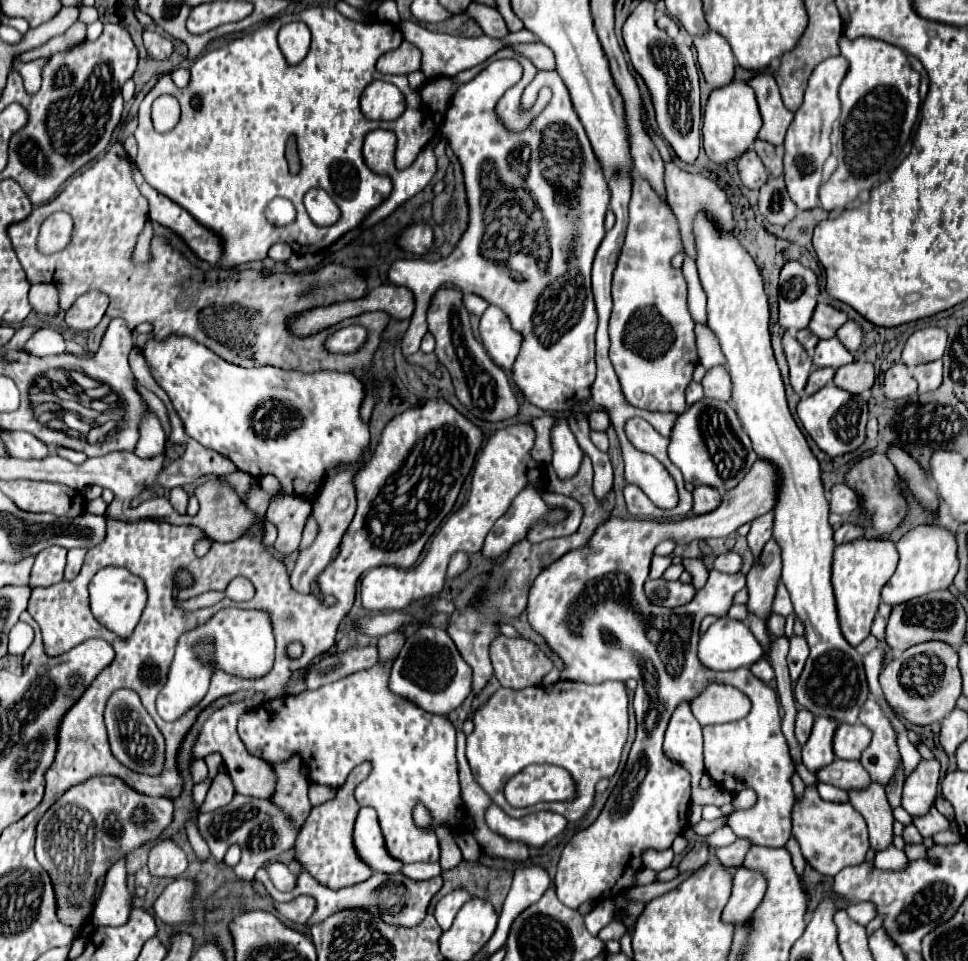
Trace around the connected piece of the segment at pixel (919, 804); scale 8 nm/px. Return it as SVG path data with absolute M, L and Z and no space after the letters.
M921 759L913 773L905 779L901 805L909 815L925 815L937 795L941 765L937 759Z

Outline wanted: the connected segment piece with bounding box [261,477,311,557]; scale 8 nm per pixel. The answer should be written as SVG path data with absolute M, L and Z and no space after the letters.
M263 477L261 479L261 489L271 495L271 503L267 509L267 519L277 525L279 537L273 543L275 551L281 557L287 557L297 551L299 541L301 541L301 531L303 525L311 513L311 507L303 499L293 499L287 495L279 495L281 485L275 477Z

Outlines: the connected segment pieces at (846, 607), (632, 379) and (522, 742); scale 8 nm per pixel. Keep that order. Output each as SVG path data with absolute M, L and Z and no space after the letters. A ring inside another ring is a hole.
M855 539L835 547L831 583L833 583L839 627L845 641L851 647L857 647L869 635L871 623L875 619L875 613L881 601L879 597L881 589L893 575L897 561L899 561L899 555L897 555L895 543L889 539Z
M637 175L629 201L625 243L613 271L609 357L629 405L677 415L687 409L685 389L699 361L693 333L695 323L687 309L687 283L683 273L671 265L673 255L681 251L681 233L669 203L655 193L647 179Z
M557 681L553 685L545 687L527 687L521 691L513 689L499 689L483 707L479 707L473 715L475 729L471 735L467 735L467 761L471 765L475 781L485 789L485 793L491 797L491 801L511 817L523 817L535 811L553 811L563 815L569 821L581 819L585 811L593 807L595 799L595 783L601 777L611 777L621 759L623 745L627 741L627 709L629 709L629 699L627 699L627 689L623 681L613 681L613 683L601 683L601 685L585 685L585 683L573 683L573 681ZM533 763L551 763L567 769L575 781L577 781L577 799L575 803L537 803L525 809L513 809L505 795L503 787L505 783L525 769L527 765Z

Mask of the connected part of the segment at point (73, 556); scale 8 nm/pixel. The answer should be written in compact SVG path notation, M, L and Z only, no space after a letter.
M69 549L67 553L67 565L65 565L65 579L75 579L75 575L79 573L81 565L83 565L83 557L87 551L85 549Z

